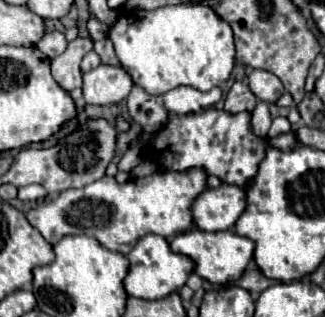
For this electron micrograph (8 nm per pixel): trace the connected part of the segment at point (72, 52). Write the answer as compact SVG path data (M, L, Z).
M77 38L77 40L69 42L67 50L61 56L51 60L53 78L61 88L65 88L65 90L81 88L79 62L89 50L93 50L93 40L91 38Z

